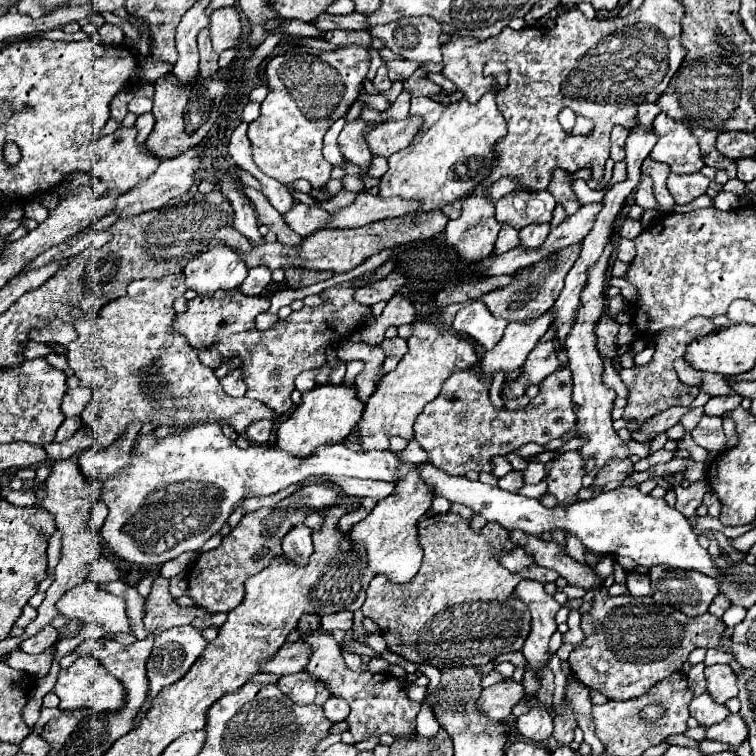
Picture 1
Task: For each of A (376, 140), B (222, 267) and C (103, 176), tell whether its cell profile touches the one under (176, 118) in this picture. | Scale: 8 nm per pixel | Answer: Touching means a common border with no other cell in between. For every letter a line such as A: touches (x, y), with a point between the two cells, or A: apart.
A: apart
B: apart
C: touches (151, 154)

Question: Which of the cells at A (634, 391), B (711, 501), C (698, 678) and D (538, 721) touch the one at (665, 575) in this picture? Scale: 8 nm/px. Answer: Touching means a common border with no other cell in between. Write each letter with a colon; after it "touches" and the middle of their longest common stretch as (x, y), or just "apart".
A: apart
B: apart
C: apart
D: apart

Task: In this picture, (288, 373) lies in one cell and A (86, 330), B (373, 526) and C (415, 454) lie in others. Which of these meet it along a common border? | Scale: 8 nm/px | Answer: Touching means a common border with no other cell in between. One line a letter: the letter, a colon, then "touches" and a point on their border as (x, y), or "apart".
A: touches (262, 402)
B: apart
C: apart

